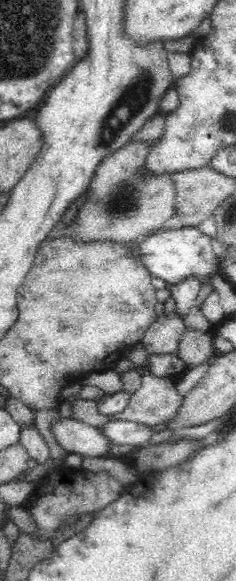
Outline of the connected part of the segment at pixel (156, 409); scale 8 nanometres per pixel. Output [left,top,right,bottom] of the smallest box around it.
[113,377,183,427]

